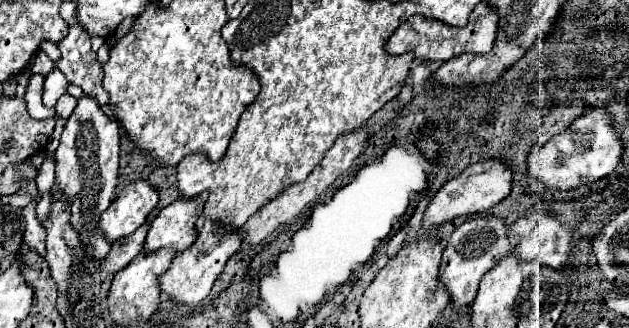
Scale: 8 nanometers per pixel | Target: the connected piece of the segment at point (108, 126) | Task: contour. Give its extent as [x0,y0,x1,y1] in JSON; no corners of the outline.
[52,93,120,261]

